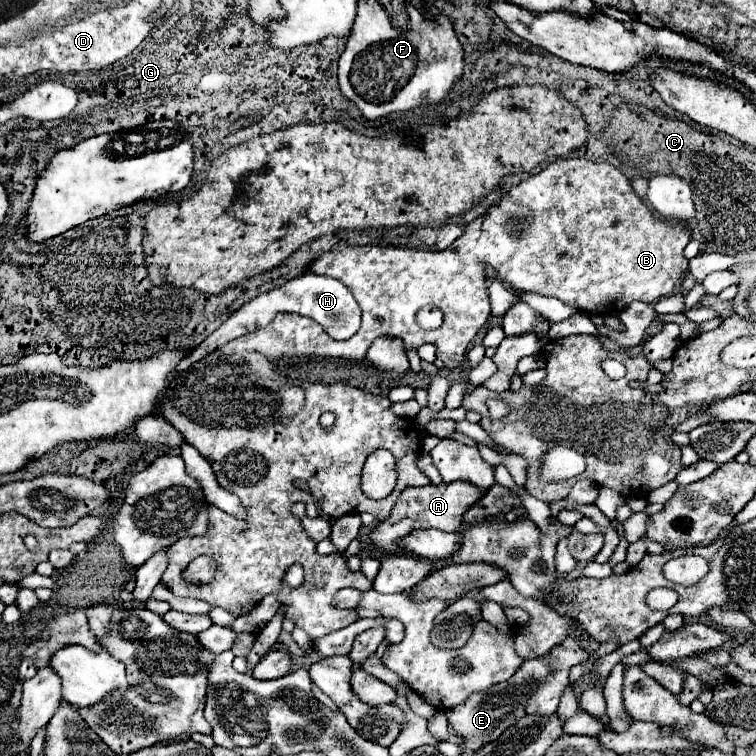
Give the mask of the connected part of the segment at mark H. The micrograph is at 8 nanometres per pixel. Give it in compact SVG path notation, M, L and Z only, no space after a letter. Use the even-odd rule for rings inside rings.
M304 274L304 276L288 280L284 286L274 288L274 290L270 290L270 292L250 300L248 304L244 304L238 312L234 312L230 316L230 320L226 320L226 324L222 324L222 328L214 330L198 348L194 348L190 352L190 356L186 356L178 364L178 370L188 370L194 362L202 360L210 352L214 352L218 346L222 346L222 344L226 344L226 342L246 334L246 332L252 332L256 328L266 326L278 312L296 312L300 316L314 318L318 324L322 324L322 328L334 340L348 340L360 328L360 306L358 306L354 296L348 292L348 288L340 280L328 278L328 276L318 276L318 274Z

